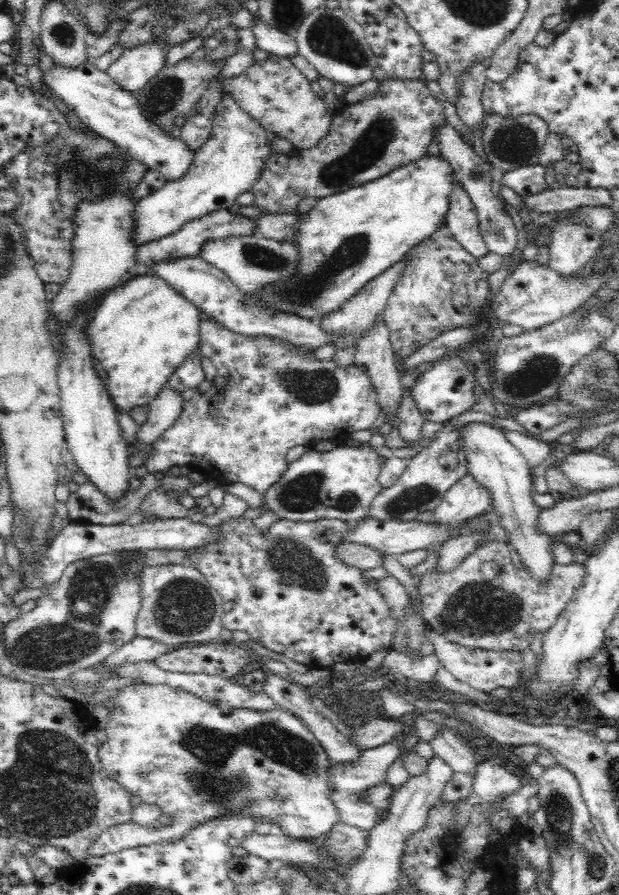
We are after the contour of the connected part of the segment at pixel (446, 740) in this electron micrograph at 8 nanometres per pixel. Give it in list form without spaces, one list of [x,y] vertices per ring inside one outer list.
[[[441,725],[442,730],[429,741],[435,756],[443,760],[452,772],[462,774],[476,774],[478,756],[475,756],[458,738],[458,732],[449,726]]]

